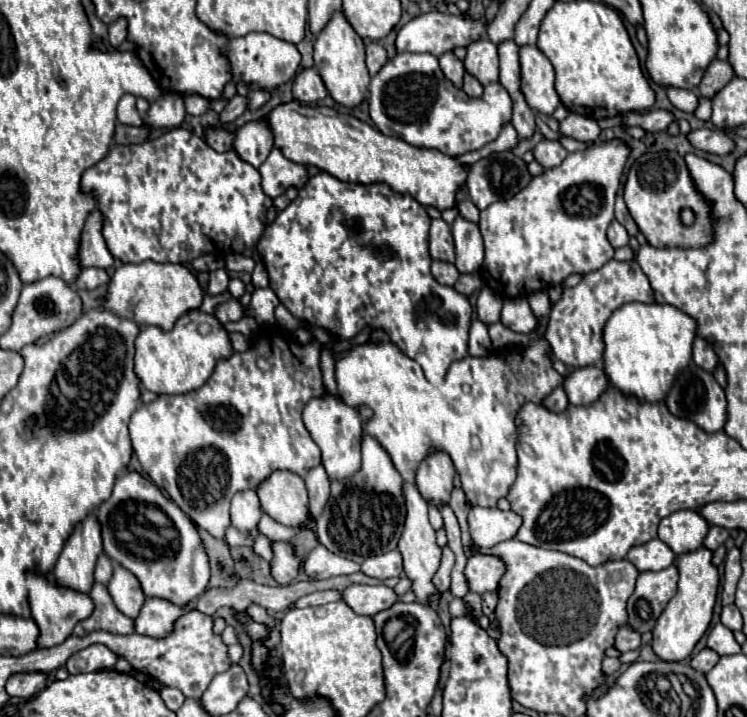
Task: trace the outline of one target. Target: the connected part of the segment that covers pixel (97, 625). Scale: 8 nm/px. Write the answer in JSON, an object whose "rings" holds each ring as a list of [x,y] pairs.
{"rings":[[[94,583],[94,587],[90,589],[90,597],[94,597],[96,609],[86,621],[80,621],[76,625],[76,629],[74,629],[76,637],[84,637],[92,631],[106,631],[112,635],[134,633],[134,619],[130,619],[118,611],[118,607],[114,605],[114,601],[104,585]]]}

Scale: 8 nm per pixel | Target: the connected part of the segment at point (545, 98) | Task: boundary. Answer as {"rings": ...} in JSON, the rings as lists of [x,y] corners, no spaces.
{"rings":[[[538,47],[520,49],[522,93],[534,111],[552,115],[562,105],[554,87],[554,67]]]}

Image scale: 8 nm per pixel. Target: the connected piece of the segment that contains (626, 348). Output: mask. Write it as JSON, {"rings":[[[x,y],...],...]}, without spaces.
{"rings":[[[626,303],[612,313],[608,323],[604,325],[604,371],[608,375],[610,385],[622,389],[622,393],[634,393],[640,401],[662,401],[674,385],[678,373],[686,369],[692,361],[692,343],[696,339],[698,323],[686,315],[684,311],[672,305],[646,305],[646,303]]]}

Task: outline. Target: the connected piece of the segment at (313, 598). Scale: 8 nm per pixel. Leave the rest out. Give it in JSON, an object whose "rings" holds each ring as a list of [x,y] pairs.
{"rings":[[[330,589],[330,591],[316,591],[316,593],[310,593],[310,595],[302,597],[302,599],[298,599],[298,601],[296,601],[296,607],[326,605],[326,603],[338,601],[338,599],[342,599],[342,591],[334,591],[334,589]]]}

